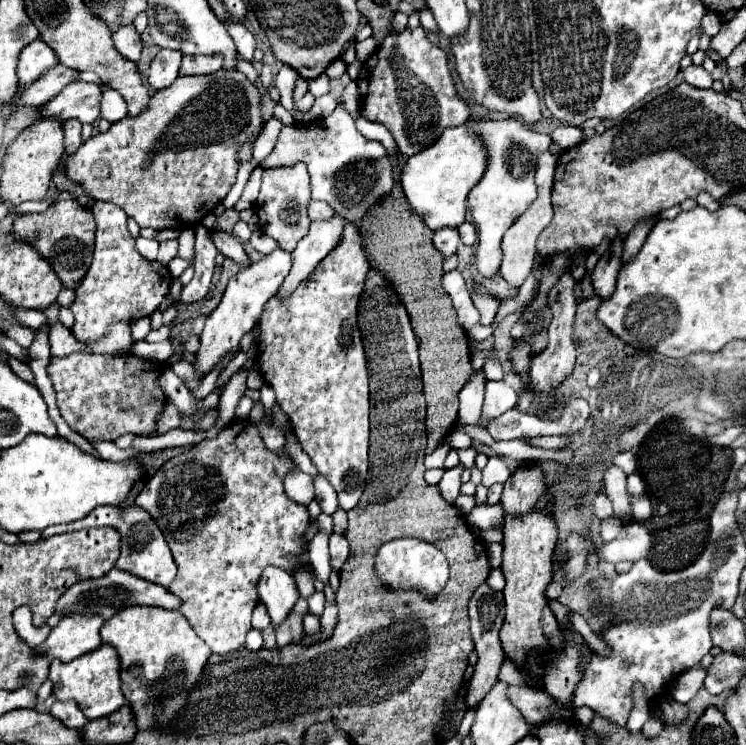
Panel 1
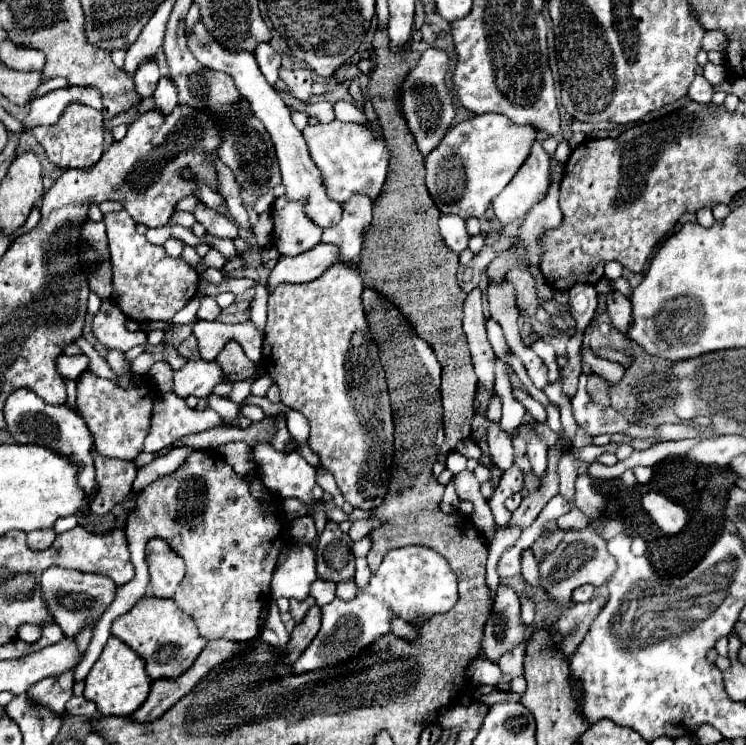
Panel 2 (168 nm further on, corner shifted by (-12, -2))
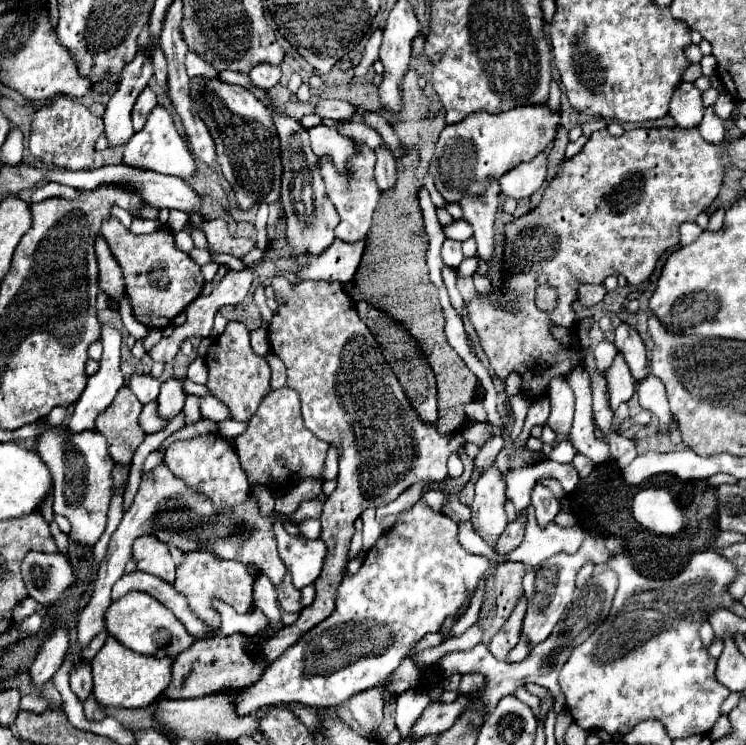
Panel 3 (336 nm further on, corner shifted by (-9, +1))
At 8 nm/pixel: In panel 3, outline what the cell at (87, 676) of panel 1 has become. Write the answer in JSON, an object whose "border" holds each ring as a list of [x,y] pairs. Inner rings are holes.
{"border":[[[107,636],[103,648],[91,662],[93,670],[93,696],[103,708],[145,708],[157,702],[159,694],[169,686],[173,660],[157,660],[137,654],[121,646],[113,636]]]}

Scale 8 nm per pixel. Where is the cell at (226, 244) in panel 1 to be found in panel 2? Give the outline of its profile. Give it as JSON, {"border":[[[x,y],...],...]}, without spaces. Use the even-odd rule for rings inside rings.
{"border":[[[198,203],[192,213],[194,213],[196,221],[202,223],[208,229],[208,233],[212,233],[216,237],[230,237],[230,239],[238,237],[236,223],[230,221],[228,217],[224,217],[222,213],[218,213],[214,209],[208,209],[204,203]]]}

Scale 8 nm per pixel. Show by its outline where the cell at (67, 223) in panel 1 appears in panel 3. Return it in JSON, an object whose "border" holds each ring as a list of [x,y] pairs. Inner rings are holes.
{"border":[[[97,236],[95,240],[95,256],[99,264],[99,290],[103,290],[113,300],[121,300],[125,296],[121,268],[117,266],[117,260],[113,258],[103,236]]]}

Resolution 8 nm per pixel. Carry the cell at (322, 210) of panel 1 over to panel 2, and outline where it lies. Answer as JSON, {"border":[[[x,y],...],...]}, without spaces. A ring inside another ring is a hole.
{"border":[[[202,23],[196,25],[194,33],[188,37],[188,49],[192,51],[192,55],[208,69],[214,69],[214,71],[222,71],[222,73],[228,73],[238,91],[244,95],[244,99],[250,103],[250,109],[252,113],[264,123],[264,127],[268,129],[272,141],[274,141],[274,147],[276,147],[276,155],[278,155],[278,163],[280,163],[280,171],[282,171],[282,183],[286,187],[286,197],[290,201],[306,201],[304,209],[308,213],[308,217],[312,219],[312,223],[316,223],[320,229],[328,229],[332,225],[336,225],[336,221],[340,221],[340,213],[342,213],[342,207],[340,203],[332,201],[328,195],[326,195],[326,189],[324,189],[324,177],[320,175],[320,169],[316,167],[316,163],[310,159],[310,153],[308,153],[308,145],[304,141],[304,135],[294,127],[292,123],[292,115],[290,115],[290,109],[288,105],[282,101],[282,97],[274,91],[272,85],[268,85],[268,81],[264,81],[258,65],[256,65],[256,59],[252,53],[248,51],[238,51],[238,53],[230,53],[228,49],[224,49],[220,43],[216,43],[208,31],[204,29]]]}

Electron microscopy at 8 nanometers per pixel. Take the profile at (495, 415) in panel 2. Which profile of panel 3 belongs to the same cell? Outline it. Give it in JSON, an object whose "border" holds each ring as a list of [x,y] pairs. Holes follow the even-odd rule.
{"border":[[[471,402],[465,406],[465,414],[471,418],[471,420],[477,420],[477,422],[485,422],[487,420],[487,412],[483,408],[481,402]]]}

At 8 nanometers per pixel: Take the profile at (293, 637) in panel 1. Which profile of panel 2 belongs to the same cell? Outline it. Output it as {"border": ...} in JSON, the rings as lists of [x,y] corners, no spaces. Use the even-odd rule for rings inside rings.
{"border":[[[306,597],[304,601],[290,601],[290,615],[294,617],[294,621],[296,621],[296,623],[300,623],[300,621],[304,619],[306,611],[308,611],[314,603],[316,603],[316,601],[314,601],[314,597]]]}

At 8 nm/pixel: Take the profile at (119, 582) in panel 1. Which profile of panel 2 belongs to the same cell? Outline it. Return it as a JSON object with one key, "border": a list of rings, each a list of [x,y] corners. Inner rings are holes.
{"border":[[[48,567],[40,577],[40,591],[44,597],[44,603],[48,605],[54,621],[60,625],[66,637],[74,637],[80,633],[80,629],[88,623],[96,623],[104,609],[112,603],[116,585],[104,575],[98,573],[84,573],[84,571],[72,571],[72,569],[60,569],[60,567]]]}

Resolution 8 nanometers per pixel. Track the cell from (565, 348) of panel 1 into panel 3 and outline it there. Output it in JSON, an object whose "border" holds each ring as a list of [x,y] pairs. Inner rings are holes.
{"border":[[[525,512],[519,514],[513,522],[507,524],[507,528],[503,530],[503,534],[501,534],[501,538],[499,538],[497,546],[495,546],[495,550],[501,556],[509,554],[515,546],[519,546],[519,542],[523,540],[523,534],[525,534],[525,524],[527,524],[527,514]]]}

